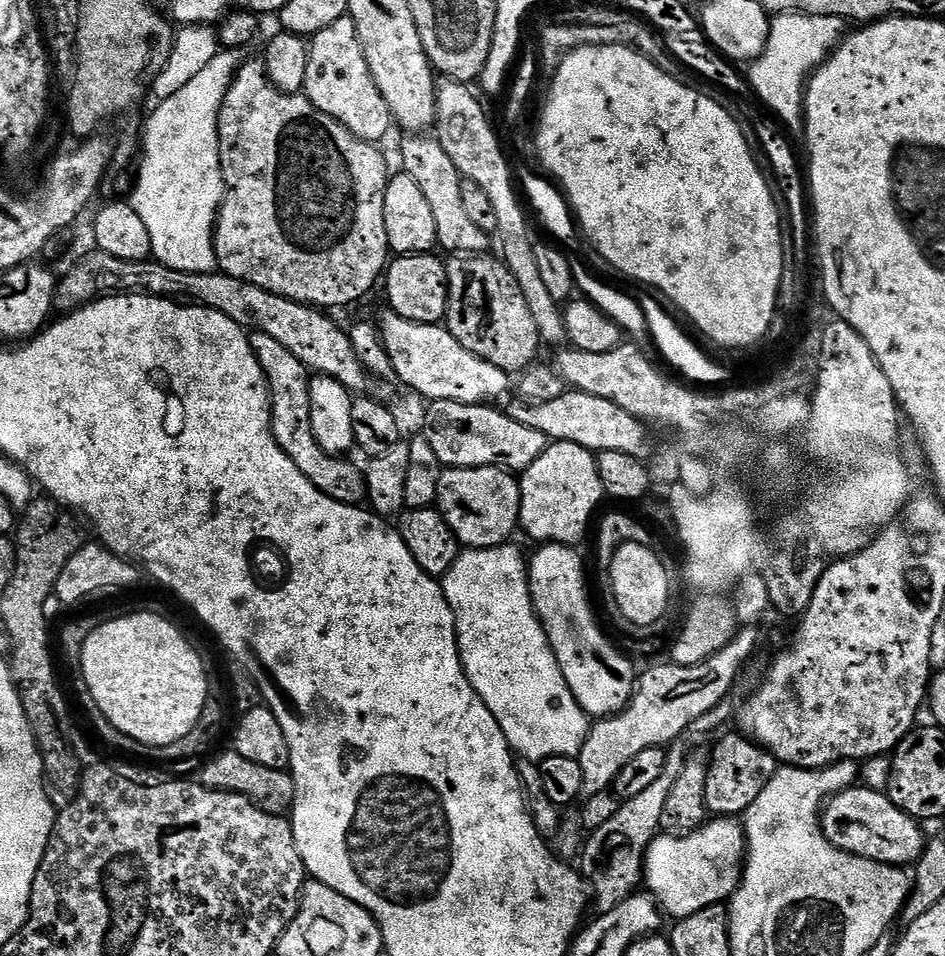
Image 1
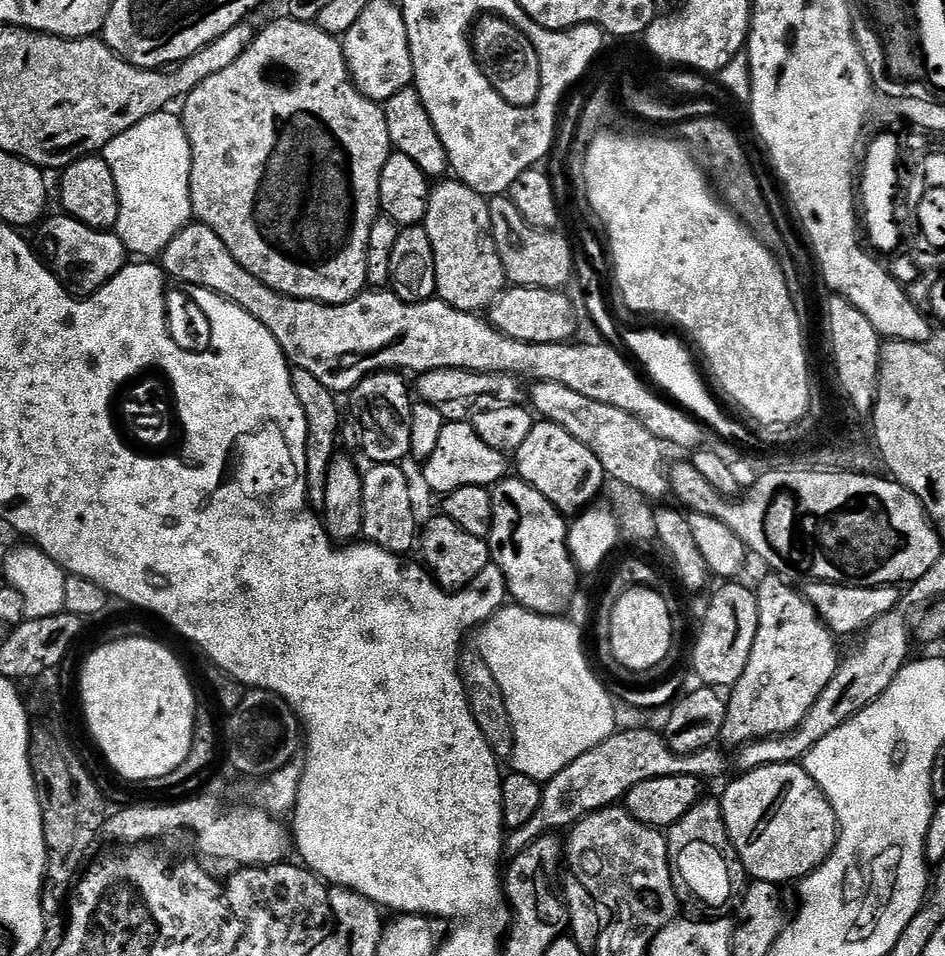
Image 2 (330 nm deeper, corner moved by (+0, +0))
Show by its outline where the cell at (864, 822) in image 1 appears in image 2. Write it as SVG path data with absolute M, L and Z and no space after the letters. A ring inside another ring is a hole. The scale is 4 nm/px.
M803 763L762 766L735 778L737 780L722 795L724 821L740 861L744 863L744 871L753 881L765 880L771 884L787 886L791 880L799 882L826 863L836 849L836 815L824 797L824 791L817 786L814 778L810 778Z

